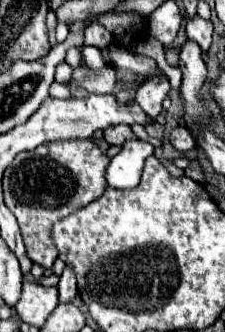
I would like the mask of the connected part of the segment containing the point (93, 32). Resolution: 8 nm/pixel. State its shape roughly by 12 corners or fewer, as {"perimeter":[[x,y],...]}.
{"perimeter":[[100,23],[86,27],[84,45],[104,49],[114,41]]}

